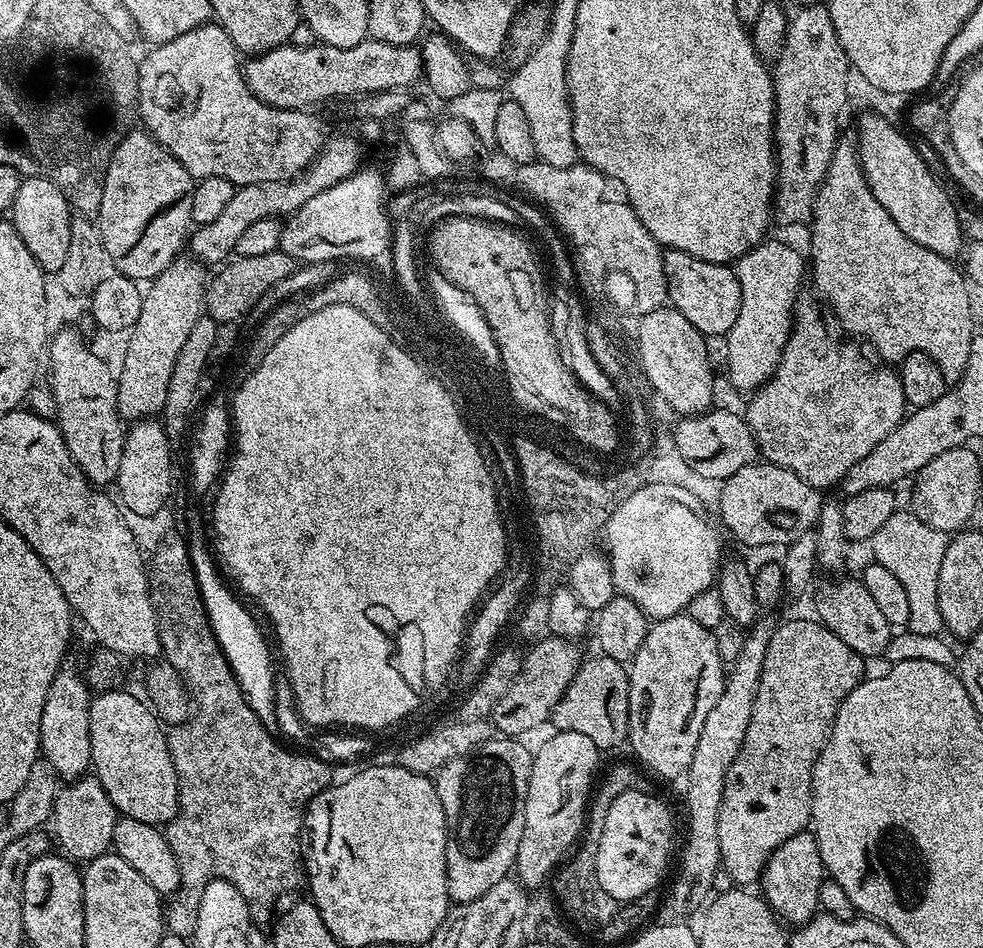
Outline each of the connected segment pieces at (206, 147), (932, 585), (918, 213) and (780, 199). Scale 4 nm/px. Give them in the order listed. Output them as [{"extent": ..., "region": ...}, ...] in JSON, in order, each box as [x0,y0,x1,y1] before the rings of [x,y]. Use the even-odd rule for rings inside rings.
[{"extent":[138,22,330,185],"region":[[[209,22],[198,26],[194,30],[186,30],[186,34],[182,34],[178,38],[174,38],[165,44],[155,45],[151,49],[152,53],[148,57],[139,61],[140,66],[140,102],[138,105],[138,116],[142,121],[143,127],[151,132],[162,147],[174,154],[174,158],[178,158],[182,162],[182,166],[186,166],[186,170],[196,180],[205,180],[213,176],[214,178],[226,178],[234,185],[257,184],[258,182],[278,182],[279,180],[293,180],[295,176],[299,176],[305,168],[310,167],[316,160],[316,155],[323,150],[325,144],[330,139],[330,131],[315,116],[315,111],[301,110],[299,108],[271,108],[266,102],[262,102],[248,89],[248,84],[244,81],[242,71],[242,60],[238,55],[234,42],[230,38],[230,34],[226,34],[226,30],[221,24]]]},{"extent":[870,510,949,636],"region":[[[898,510],[874,534],[870,547],[875,563],[886,566],[902,582],[906,589],[906,598],[910,602],[910,622],[907,631],[914,634],[939,636],[945,631],[942,614],[938,610],[938,572],[941,569],[942,558],[946,552],[949,537],[945,533],[932,529],[925,522],[919,521],[911,511]]]},{"extent":[854,112,966,257],"region":[[[872,112],[861,118],[860,129],[854,135],[854,144],[858,149],[860,169],[874,198],[886,206],[898,230],[934,254],[959,257],[965,247],[966,237],[958,222],[957,205],[952,204],[947,190],[936,181],[935,174],[928,169],[919,150],[890,121]]]},{"extent":[771,3,850,224],"region":[[[827,3],[808,4],[805,8],[800,8],[795,13],[791,13],[788,29],[786,30],[786,42],[782,46],[782,54],[774,61],[771,69],[772,85],[774,86],[774,98],[776,99],[776,123],[774,125],[774,151],[776,154],[776,187],[774,189],[774,216],[784,224],[800,224],[811,221],[812,207],[816,201],[816,192],[820,188],[820,183],[826,178],[832,151],[838,143],[836,136],[836,119],[844,112],[844,107],[848,104],[848,72],[850,76],[850,65],[846,58],[846,50],[842,50],[842,42],[838,42],[838,34],[834,34],[834,22],[830,22],[830,10]]]}]

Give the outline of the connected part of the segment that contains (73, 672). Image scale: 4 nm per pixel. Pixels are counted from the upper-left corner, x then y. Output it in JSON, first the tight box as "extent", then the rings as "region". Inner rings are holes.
{"extent":[40,666,93,782],"region":[[[62,666],[54,674],[54,682],[50,682],[50,690],[46,694],[46,706],[42,706],[42,726],[40,727],[40,756],[56,772],[61,781],[71,782],[80,779],[89,771],[92,763],[90,750],[90,718],[88,711],[92,705],[93,693],[90,691],[87,679],[76,668]]]}

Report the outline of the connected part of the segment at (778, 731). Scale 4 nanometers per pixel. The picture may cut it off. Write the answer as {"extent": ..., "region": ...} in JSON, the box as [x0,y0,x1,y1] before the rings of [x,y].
{"extent":[718,619,866,886],"region":[[[815,619],[812,620],[788,620],[785,624],[777,623],[773,627],[770,646],[766,646],[766,666],[762,666],[762,678],[758,682],[758,694],[754,698],[754,714],[750,714],[750,727],[746,730],[742,750],[738,750],[738,758],[734,758],[724,779],[724,793],[718,810],[718,846],[720,847],[720,862],[723,871],[725,873],[728,871],[728,876],[732,879],[731,883],[736,886],[752,886],[755,880],[757,883],[764,875],[764,867],[773,850],[782,846],[782,842],[786,842],[786,838],[794,838],[794,834],[805,831],[809,827],[812,818],[814,762],[823,750],[824,743],[828,741],[828,731],[832,729],[832,723],[838,714],[838,706],[842,706],[842,702],[850,694],[850,690],[858,687],[860,681],[866,676],[866,671],[864,672],[865,657],[850,650],[850,646],[846,646],[846,642],[842,642],[842,638],[838,638],[838,634],[831,632],[825,624],[821,624]]]}

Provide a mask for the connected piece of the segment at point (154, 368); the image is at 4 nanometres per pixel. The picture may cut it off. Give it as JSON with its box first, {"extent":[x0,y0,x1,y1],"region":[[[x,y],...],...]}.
{"extent":[116,258,209,422],"region":[[[195,258],[184,259],[175,260],[147,285],[142,314],[138,314],[138,322],[127,337],[128,353],[124,356],[124,365],[118,368],[116,385],[120,414],[125,421],[137,422],[163,413],[170,374],[174,374],[174,362],[178,362],[178,354],[194,322],[205,315],[204,296],[208,292],[209,269]]]}

